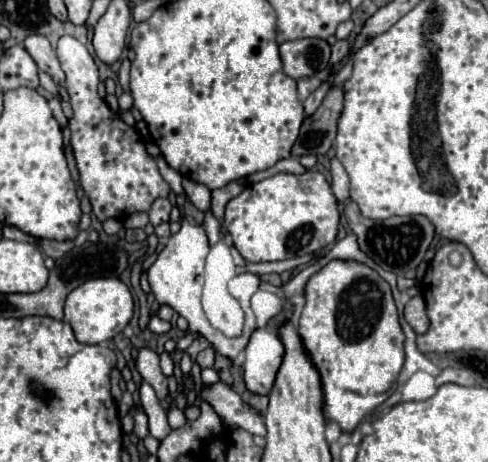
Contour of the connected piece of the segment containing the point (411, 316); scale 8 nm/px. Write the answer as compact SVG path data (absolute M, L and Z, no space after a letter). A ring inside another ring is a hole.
M413 296L407 306L405 306L405 320L409 322L409 326L417 332L417 334L425 334L429 330L429 316L427 316L427 308L425 308L425 300L423 296Z

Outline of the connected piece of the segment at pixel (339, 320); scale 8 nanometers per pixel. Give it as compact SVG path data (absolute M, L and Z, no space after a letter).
M331 260L305 286L299 336L323 382L325 416L351 432L373 408L385 402L405 360L405 334L389 284L367 264Z

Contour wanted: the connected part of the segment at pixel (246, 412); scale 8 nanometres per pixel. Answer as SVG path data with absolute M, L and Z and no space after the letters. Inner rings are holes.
M225 382L203 384L199 396L203 402L207 402L217 412L217 416L225 424L243 428L257 436L265 436L263 416L259 416L255 410L251 410L247 404L243 404L241 396L235 394Z

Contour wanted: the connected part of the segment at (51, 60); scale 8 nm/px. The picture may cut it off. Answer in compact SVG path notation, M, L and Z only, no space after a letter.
M27 36L25 42L23 42L23 46L31 54L31 58L39 66L39 70L47 72L53 78L55 84L63 82L63 70L59 66L55 50L51 48L49 40L45 40L45 36Z

